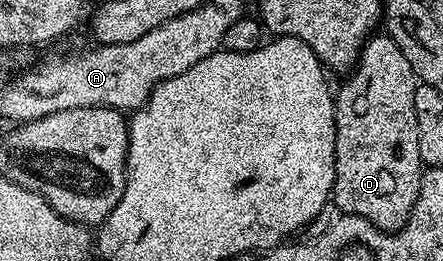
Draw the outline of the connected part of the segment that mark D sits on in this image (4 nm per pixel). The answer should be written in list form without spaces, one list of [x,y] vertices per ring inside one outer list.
[[[379,32],[367,39],[363,43],[362,50],[359,51],[359,61],[355,64],[355,69],[346,75],[343,87],[334,91],[335,95],[335,189],[333,191],[333,206],[339,214],[356,214],[365,220],[369,220],[378,230],[394,232],[399,230],[409,220],[411,209],[417,204],[417,196],[421,188],[424,165],[421,160],[421,152],[417,152],[417,112],[413,108],[413,96],[417,79],[409,60],[401,53],[401,48],[393,39],[388,38],[386,33]]]

